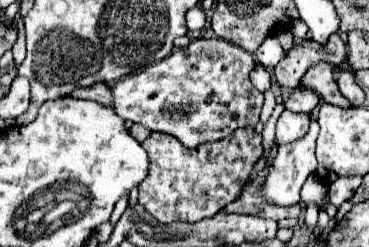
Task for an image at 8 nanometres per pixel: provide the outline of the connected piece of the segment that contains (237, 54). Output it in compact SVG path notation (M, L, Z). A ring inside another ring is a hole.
M198 38L192 40L186 48L174 50L172 56L136 72L128 74L112 86L114 94L114 110L124 120L132 120L136 124L146 126L152 132L164 132L178 138L188 148L198 148L206 142L218 142L230 136L238 128L256 126L260 118L260 110L264 104L262 92L256 92L250 82L250 72L256 68L254 56L228 44L220 38Z

